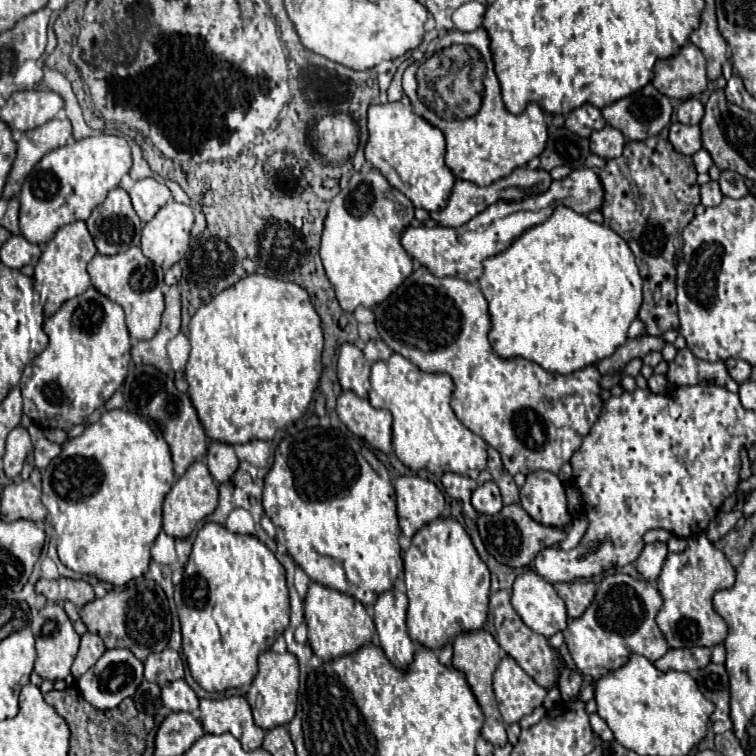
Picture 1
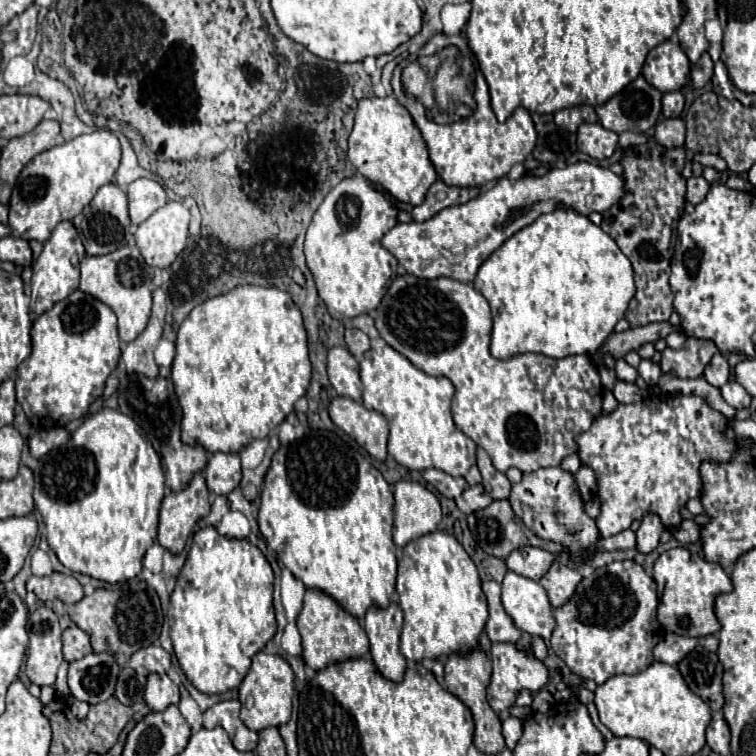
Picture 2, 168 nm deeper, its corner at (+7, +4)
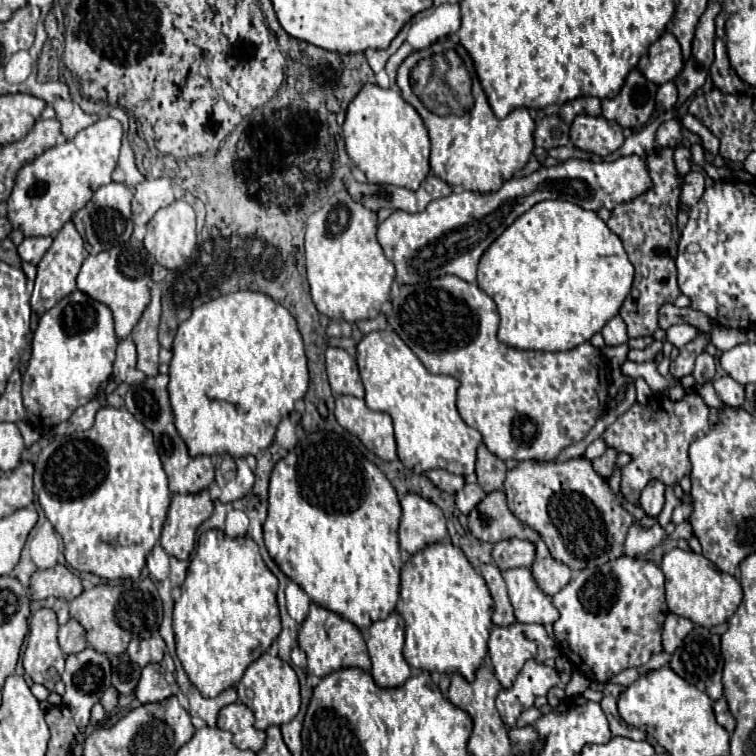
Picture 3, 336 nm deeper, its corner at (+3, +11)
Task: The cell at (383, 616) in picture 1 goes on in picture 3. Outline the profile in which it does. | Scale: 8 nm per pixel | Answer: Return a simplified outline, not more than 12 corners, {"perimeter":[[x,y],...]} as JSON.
{"perimeter":[[397,613],[369,627],[371,677],[383,689],[411,677]]}

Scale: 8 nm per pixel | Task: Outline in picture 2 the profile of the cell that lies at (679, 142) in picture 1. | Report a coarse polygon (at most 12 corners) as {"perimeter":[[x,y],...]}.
{"perimeter":[[663,120],[655,128],[655,140],[665,148],[685,144],[685,122]]}

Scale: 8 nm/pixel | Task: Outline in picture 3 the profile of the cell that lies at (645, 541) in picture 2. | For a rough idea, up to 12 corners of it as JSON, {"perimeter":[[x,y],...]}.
{"perimeter":[[649,481],[639,497],[641,509],[657,517],[665,485]]}

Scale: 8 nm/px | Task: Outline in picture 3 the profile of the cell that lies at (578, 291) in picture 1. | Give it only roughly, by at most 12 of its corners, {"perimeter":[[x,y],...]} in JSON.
{"perimeter":[[541,201],[483,253],[497,339],[569,351],[633,283],[621,239]]}

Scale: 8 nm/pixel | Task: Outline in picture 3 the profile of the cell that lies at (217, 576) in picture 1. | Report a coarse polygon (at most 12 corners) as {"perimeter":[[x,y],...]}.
{"perimeter":[[251,537],[197,541],[173,609],[203,697],[281,633],[277,577]]}

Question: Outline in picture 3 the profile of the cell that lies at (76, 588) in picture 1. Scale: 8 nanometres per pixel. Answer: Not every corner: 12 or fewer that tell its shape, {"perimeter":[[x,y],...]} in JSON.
{"perimeter":[[65,565],[35,571],[31,599],[75,599],[81,579]]}

